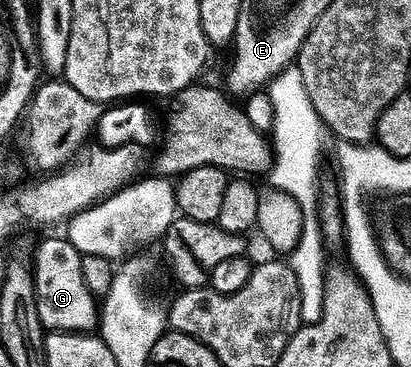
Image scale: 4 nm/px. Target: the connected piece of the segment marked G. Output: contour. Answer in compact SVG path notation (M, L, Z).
M68 239L45 241L37 249L37 258L31 261L33 288L37 294L37 314L42 326L55 333L89 333L99 325L99 301L88 289L83 275L83 255Z

